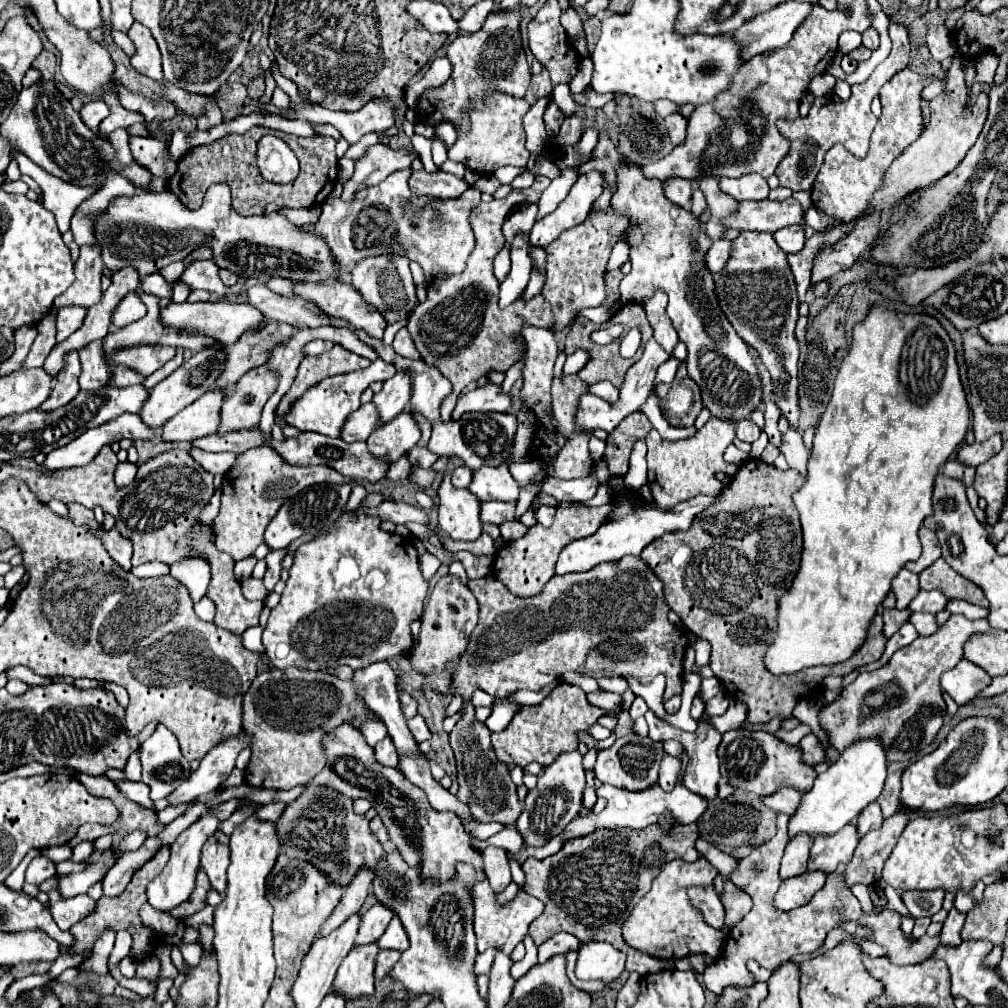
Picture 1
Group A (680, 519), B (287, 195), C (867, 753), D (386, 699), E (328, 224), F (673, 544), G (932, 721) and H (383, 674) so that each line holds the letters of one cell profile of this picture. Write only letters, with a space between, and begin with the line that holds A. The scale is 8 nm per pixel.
A
B
C
D H
E
F
G

